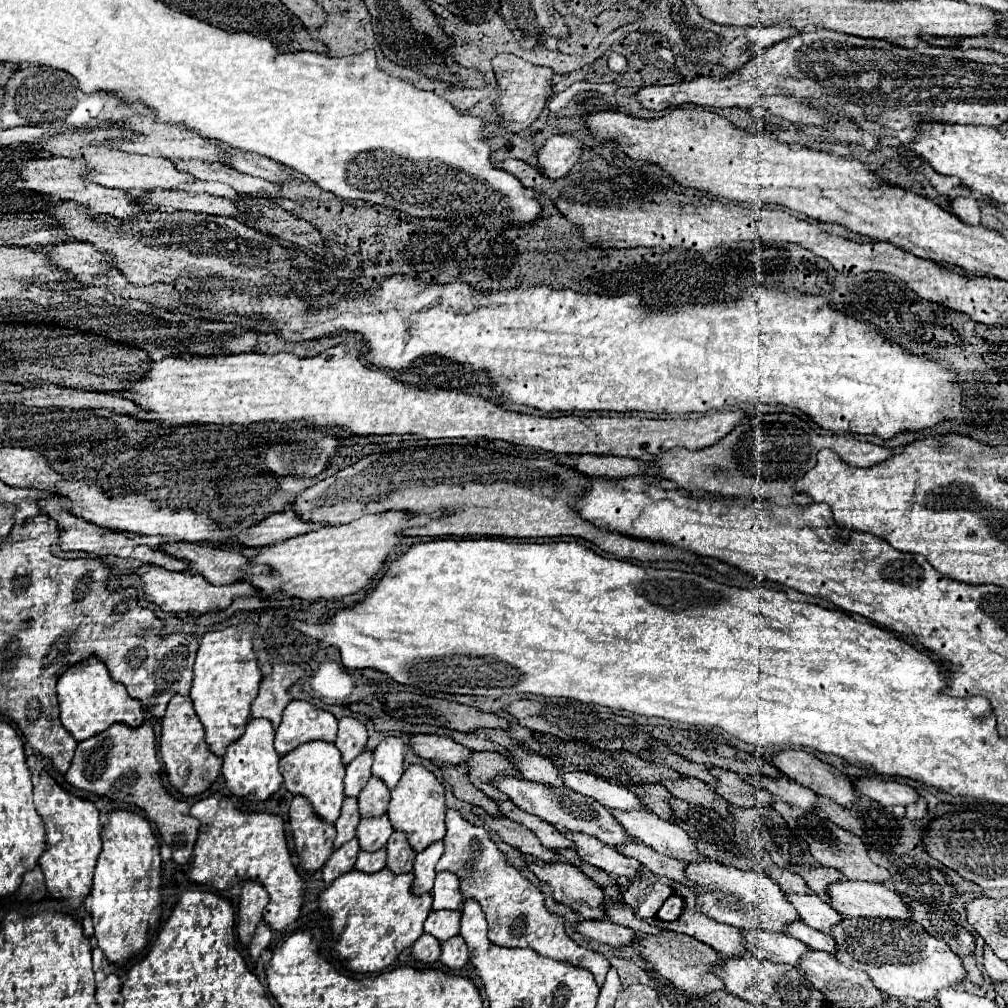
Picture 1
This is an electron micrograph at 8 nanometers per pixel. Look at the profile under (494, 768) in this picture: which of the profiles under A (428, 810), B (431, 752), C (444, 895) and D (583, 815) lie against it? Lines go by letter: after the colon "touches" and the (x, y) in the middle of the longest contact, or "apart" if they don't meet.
A: apart
B: touches (466, 758)
C: apart
D: touches (499, 789)

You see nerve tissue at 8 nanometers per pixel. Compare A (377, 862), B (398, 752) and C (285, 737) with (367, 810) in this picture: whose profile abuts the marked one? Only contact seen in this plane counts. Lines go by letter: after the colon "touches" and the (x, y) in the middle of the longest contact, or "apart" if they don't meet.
A: apart
B: touches (382, 781)
C: apart

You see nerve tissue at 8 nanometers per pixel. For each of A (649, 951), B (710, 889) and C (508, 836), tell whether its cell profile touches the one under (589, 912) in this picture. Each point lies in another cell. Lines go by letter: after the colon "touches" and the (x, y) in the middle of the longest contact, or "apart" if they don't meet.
A: apart
B: apart
C: touches (542, 860)

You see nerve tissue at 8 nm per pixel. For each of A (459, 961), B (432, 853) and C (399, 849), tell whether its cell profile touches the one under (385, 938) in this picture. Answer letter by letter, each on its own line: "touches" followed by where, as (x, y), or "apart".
A: apart
B: touches (411, 888)
C: touches (397, 873)

